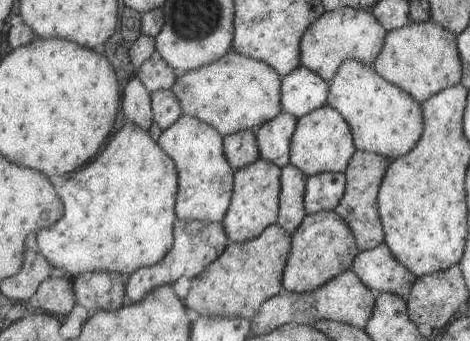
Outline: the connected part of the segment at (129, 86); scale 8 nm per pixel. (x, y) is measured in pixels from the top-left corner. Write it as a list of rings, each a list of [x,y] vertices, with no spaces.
[[[136,72],[128,79],[122,95],[125,118],[149,131],[154,121],[152,93],[145,87]]]

